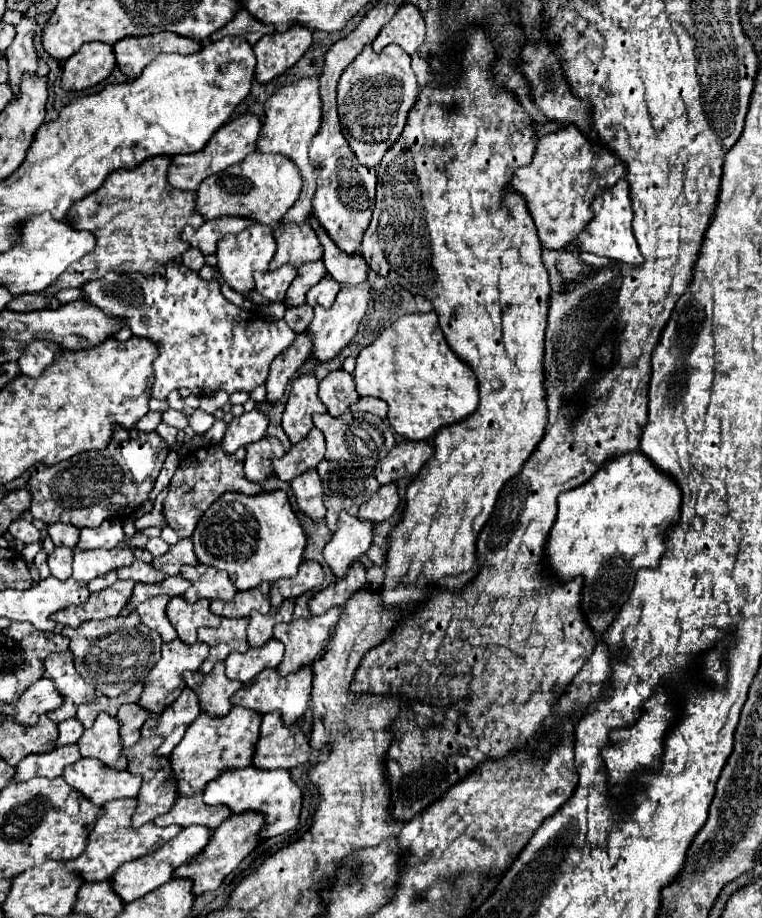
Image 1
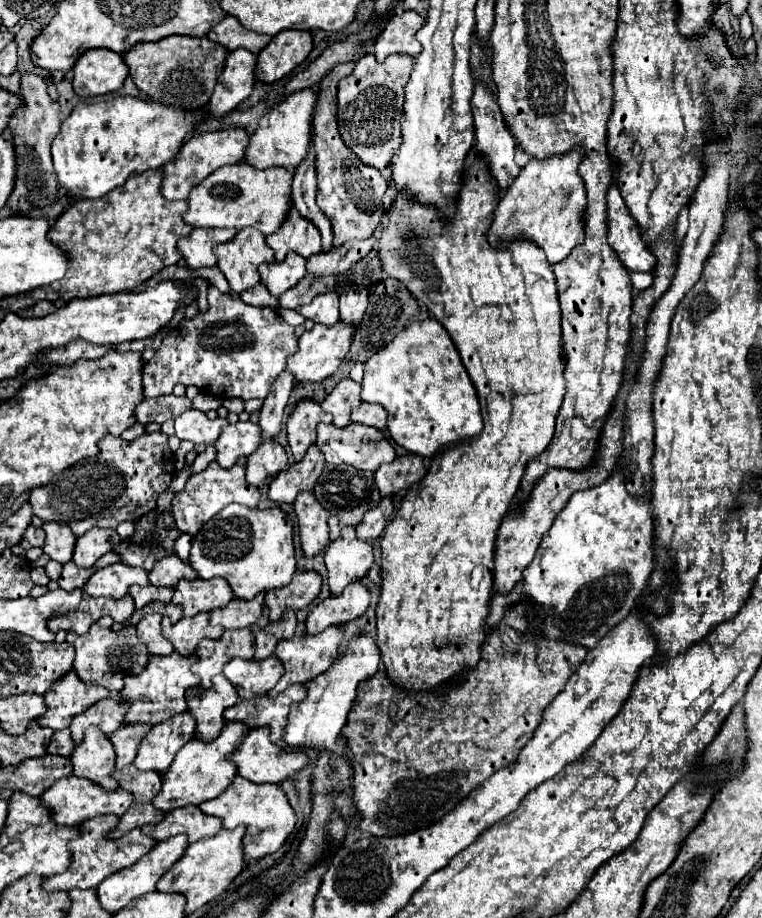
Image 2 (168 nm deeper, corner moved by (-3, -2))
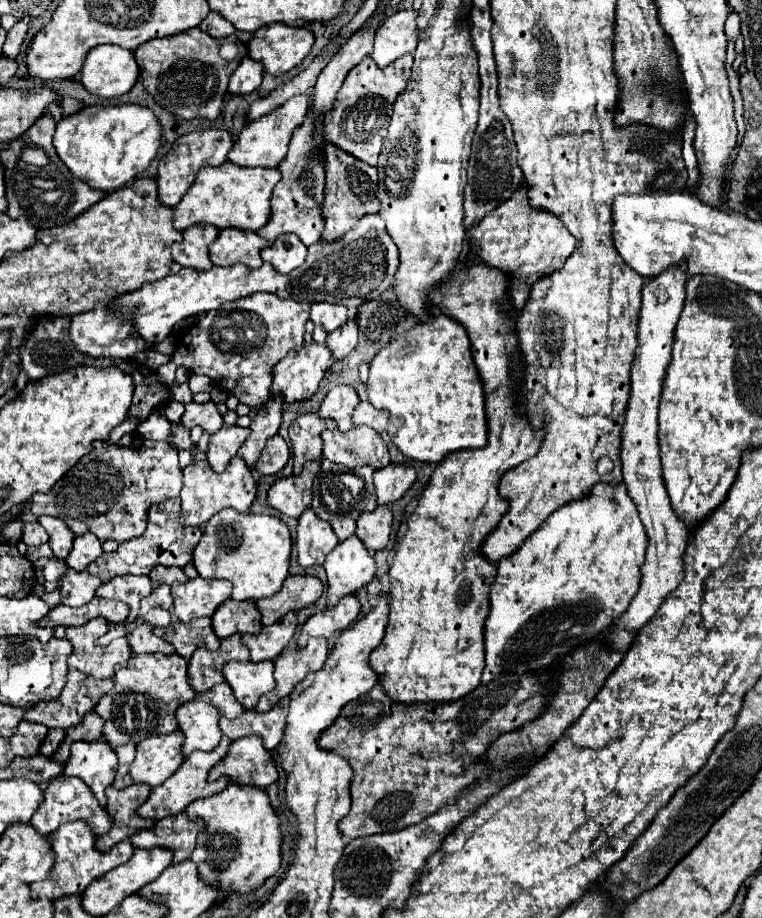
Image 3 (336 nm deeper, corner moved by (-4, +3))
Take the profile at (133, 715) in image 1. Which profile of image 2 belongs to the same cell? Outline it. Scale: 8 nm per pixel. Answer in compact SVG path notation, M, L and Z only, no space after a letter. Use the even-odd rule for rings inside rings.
M126 725L112 733L112 745L116 749L116 769L130 765L138 753L138 743L146 737L150 725Z

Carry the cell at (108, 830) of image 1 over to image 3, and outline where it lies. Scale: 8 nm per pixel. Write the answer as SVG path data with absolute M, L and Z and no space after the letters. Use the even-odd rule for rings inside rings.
M83 820L67 822L67 826L61 826L59 830L55 830L55 834L51 834L51 842L53 842L53 852L55 852L53 874L49 880L45 878L41 882L31 884L31 896L33 898L57 900L57 898L67 896L67 894L83 892L91 884L91 880L95 880L95 878L107 874L109 870L117 868L119 864L127 862L131 858L131 854L135 852L135 846L129 840L115 844L109 852L99 852L95 848L95 834L87 826L87 822L83 822Z

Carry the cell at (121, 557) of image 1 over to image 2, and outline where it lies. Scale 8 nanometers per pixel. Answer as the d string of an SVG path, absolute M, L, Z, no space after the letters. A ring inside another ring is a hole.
M114 563L104 569L96 569L86 583L86 593L90 597L122 599L128 595L132 585L148 585L148 573L140 567L126 567L124 563Z

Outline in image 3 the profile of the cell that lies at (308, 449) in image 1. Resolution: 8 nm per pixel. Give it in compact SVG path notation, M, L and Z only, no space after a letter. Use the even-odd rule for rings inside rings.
M307 462L299 476L291 474L287 478L279 478L267 492L267 504L279 510L285 516L299 518L305 508L311 504L311 486L313 478L319 472L321 462Z

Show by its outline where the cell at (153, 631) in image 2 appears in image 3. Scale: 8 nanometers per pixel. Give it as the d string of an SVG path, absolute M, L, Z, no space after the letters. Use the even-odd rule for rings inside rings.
M143 622L137 628L131 630L129 634L129 642L135 654L143 654L143 652L161 652L161 654L173 654L173 646L169 642L165 642L163 638L153 634L153 626Z

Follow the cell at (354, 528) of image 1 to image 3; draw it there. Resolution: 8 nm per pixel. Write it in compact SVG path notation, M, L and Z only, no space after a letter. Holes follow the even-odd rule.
M349 536L347 540L339 542L325 558L325 572L327 572L327 596L329 596L329 604L333 606L341 596L345 594L353 594L357 592L361 586L369 584L371 578L375 576L375 560L369 554L369 550L363 546L363 542L357 536Z

